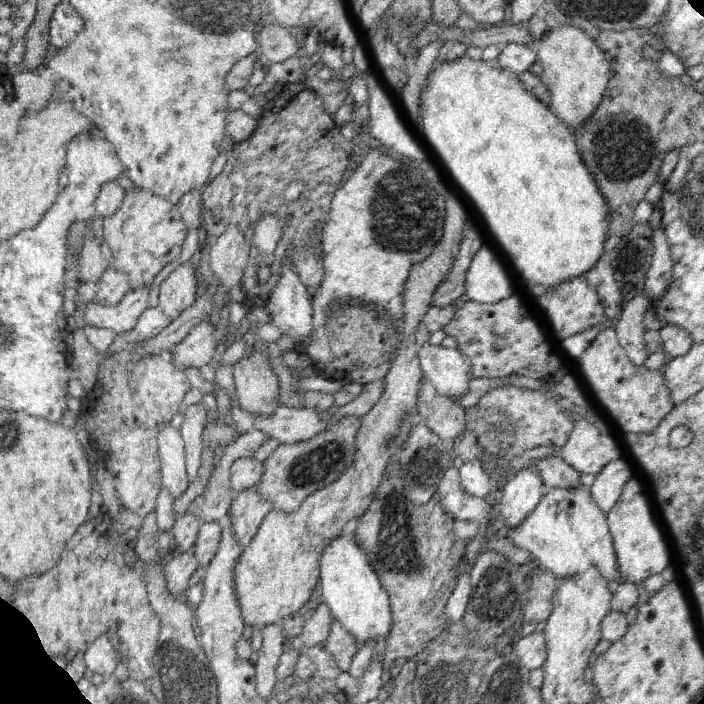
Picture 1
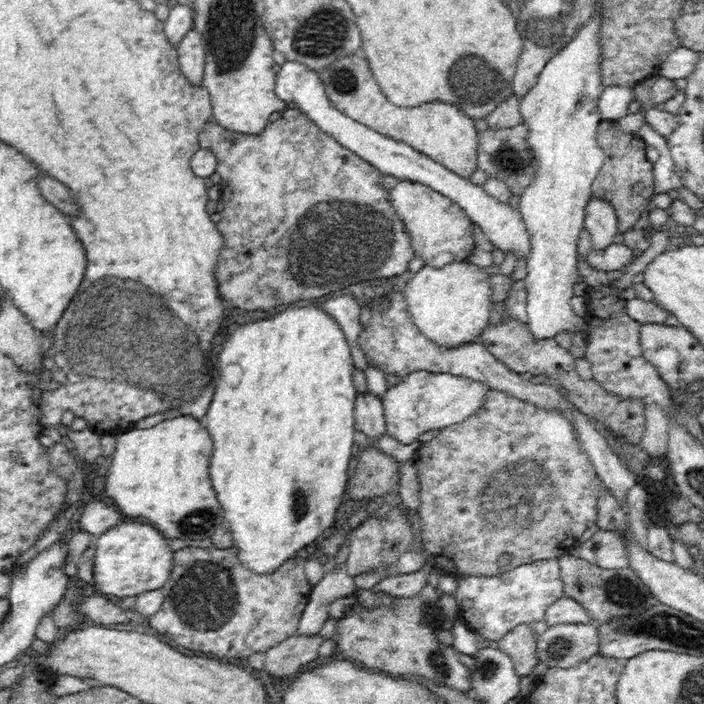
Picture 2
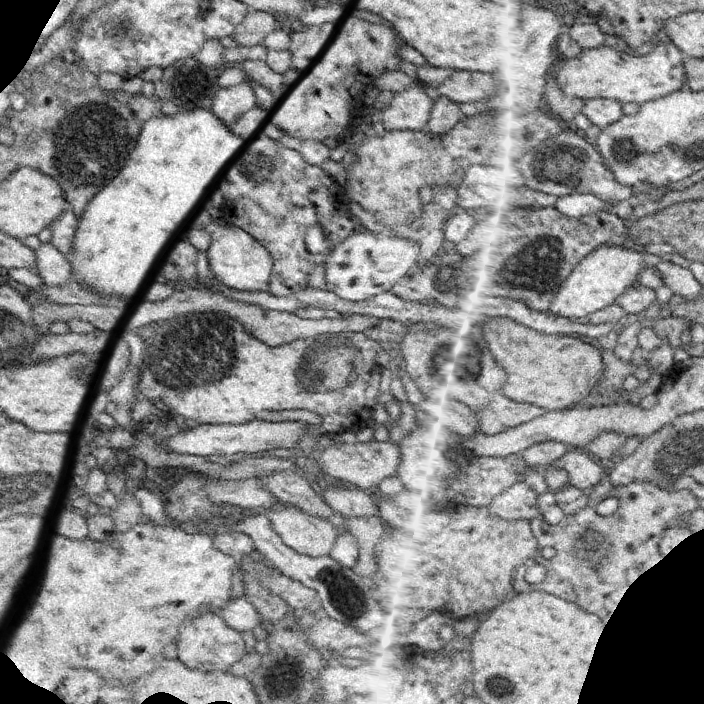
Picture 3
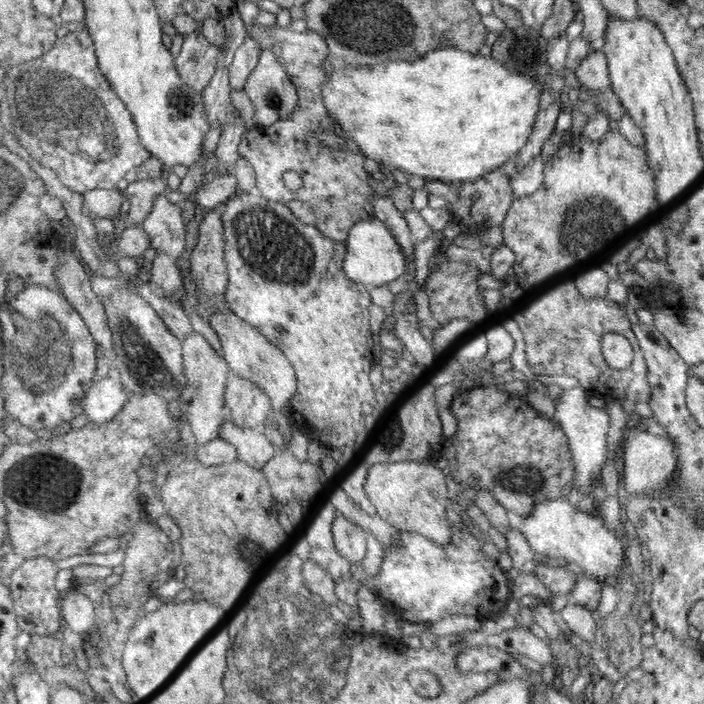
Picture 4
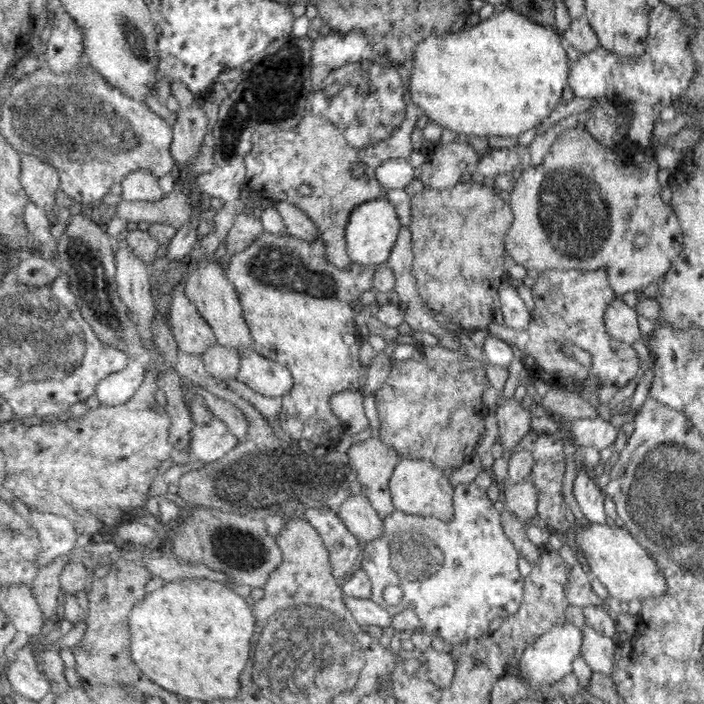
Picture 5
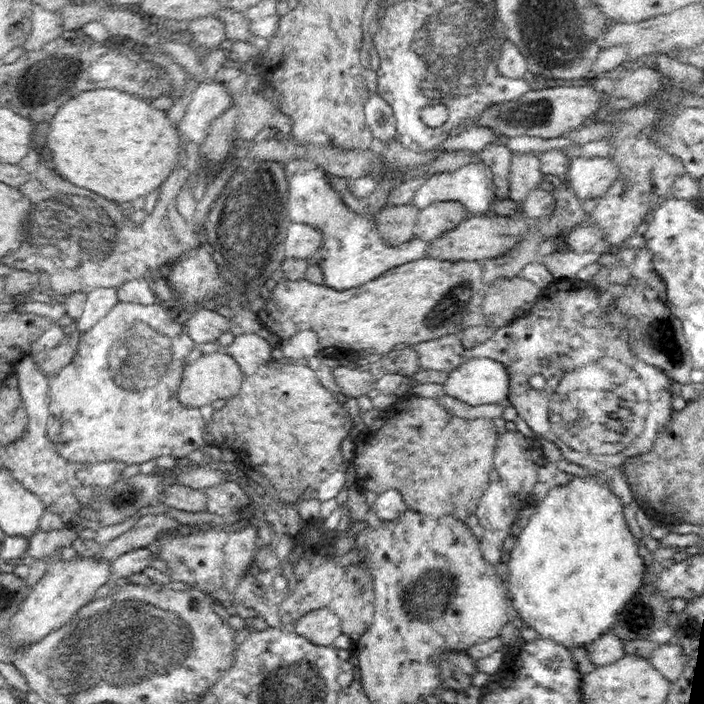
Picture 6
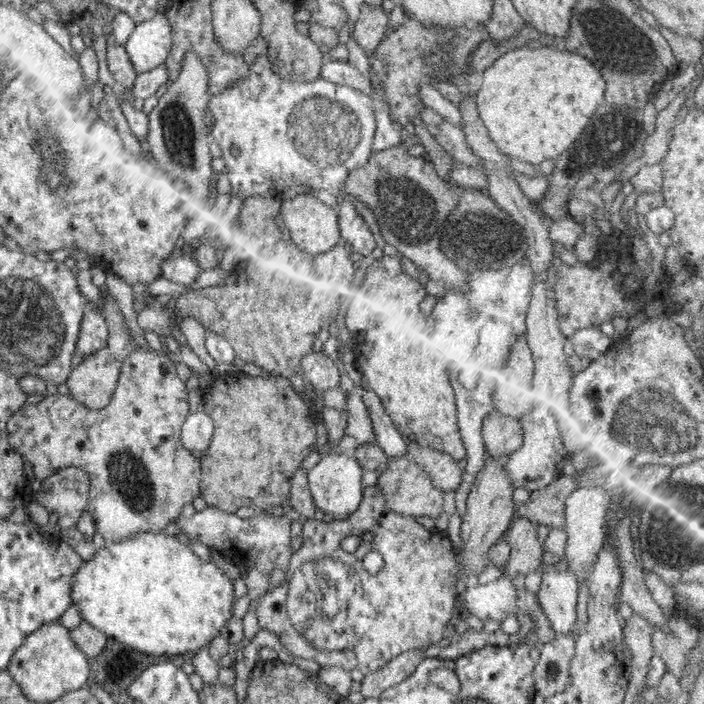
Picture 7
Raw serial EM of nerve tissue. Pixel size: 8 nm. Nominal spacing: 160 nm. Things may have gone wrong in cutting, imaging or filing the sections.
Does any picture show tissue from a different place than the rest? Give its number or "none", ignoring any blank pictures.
2

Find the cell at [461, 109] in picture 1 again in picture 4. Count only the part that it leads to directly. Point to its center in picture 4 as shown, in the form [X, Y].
[449, 118]

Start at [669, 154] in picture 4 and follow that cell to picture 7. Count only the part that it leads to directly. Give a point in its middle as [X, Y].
[47, 664]

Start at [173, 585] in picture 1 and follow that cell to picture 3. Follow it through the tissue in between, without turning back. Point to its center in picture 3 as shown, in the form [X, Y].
[587, 471]

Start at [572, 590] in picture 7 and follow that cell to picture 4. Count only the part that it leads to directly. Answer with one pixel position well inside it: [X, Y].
[166, 227]

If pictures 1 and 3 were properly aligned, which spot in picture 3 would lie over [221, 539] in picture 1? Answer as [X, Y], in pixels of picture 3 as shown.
[548, 446]

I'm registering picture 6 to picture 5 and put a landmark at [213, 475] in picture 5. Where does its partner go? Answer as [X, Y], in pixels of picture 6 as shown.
[267, 192]

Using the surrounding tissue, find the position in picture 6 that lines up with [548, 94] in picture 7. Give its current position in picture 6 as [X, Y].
[109, 141]

